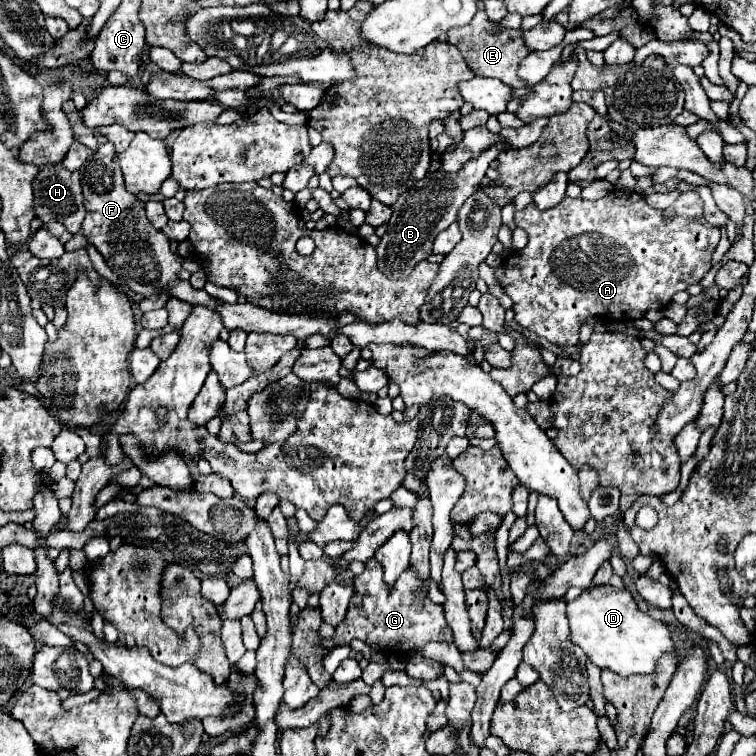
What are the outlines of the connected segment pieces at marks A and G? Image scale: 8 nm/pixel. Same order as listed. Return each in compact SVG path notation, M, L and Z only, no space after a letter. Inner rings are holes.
M614 189L612 193L608 193L606 197L598 199L598 201L584 201L584 199L570 199L566 197L558 207L554 209L548 209L548 211L538 211L534 205L528 205L524 211L516 211L516 225L522 227L530 239L528 239L528 245L516 253L512 253L506 263L504 263L504 279L502 279L502 289L506 291L506 295L512 299L512 309L514 309L514 319L518 325L522 325L524 329L536 333L538 337L544 337L548 339L550 343L554 345L560 345L560 347L574 347L580 339L580 327L582 323L588 319L588 317L608 317L612 321L636 321L636 319L644 319L646 313L650 309L664 309L672 295L678 293L678 291L684 291L686 287L698 283L706 273L708 269L712 267L712 253L720 241L720 229L710 225L706 219L704 219L704 213L702 213L702 199L696 191L688 191L688 193L682 193L678 197L678 201L666 209L666 211L658 211L658 209L652 209L644 195L640 193L632 193L632 191L622 191L622 189Z
M376 559L366 561L364 573L360 573L354 581L354 595L346 619L336 627L336 645L348 645L352 639L360 639L390 653L408 655L430 641L452 641L452 629L448 629L448 623L442 617L440 605L434 605L428 597L418 599L414 595L420 581L412 569L406 569L392 589L382 581L382 573L382 565Z

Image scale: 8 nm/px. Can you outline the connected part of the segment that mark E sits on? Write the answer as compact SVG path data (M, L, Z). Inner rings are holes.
M478 9L474 19L468 23L468 25L462 25L462 27L456 27L456 29L450 29L446 33L446 41L454 47L458 47L458 51L462 53L464 61L468 63L468 67L480 75L480 77L496 77L500 79L506 85L509 85L512 89L520 89L526 87L526 84L516 77L516 69L518 69L518 63L530 53L528 47L524 45L522 37L520 37L520 31L514 31L514 29L504 29L504 27L498 27L494 25L486 11L484 9Z

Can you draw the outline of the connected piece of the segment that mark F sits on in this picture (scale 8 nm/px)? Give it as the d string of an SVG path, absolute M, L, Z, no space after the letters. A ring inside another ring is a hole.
M104 143L80 169L86 209L82 233L102 253L108 267L130 291L150 297L160 293L164 285L178 281L176 273L180 271L180 257L170 251L168 237L154 229L146 219L144 203L126 191L120 165L114 165L114 157L114 145Z

